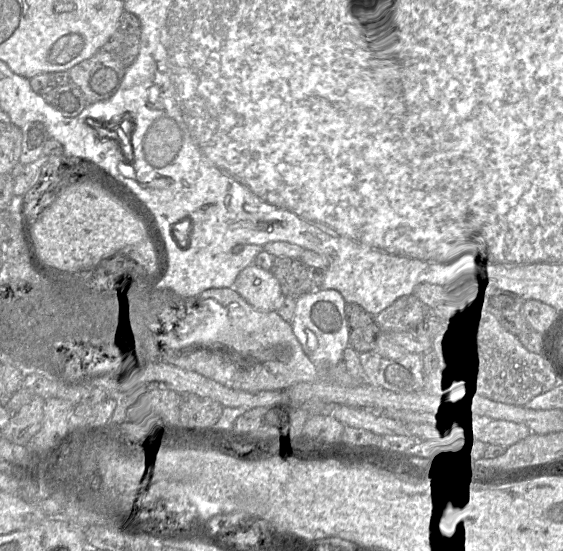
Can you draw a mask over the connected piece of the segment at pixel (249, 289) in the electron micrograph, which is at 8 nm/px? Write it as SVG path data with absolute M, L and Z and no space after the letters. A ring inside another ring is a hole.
M255 264L246 267L233 288L251 306L262 312L277 311L284 301L281 286L271 271Z

